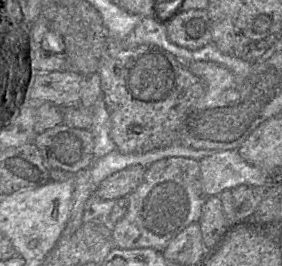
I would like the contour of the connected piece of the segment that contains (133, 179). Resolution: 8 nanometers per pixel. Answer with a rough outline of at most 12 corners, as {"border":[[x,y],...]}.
{"border":[[130,166],[104,179],[94,194],[104,200],[128,197],[146,168]]}

